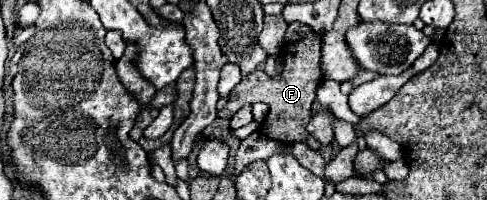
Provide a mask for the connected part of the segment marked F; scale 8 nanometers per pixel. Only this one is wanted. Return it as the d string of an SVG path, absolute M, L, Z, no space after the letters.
M309 33L307 39L289 43L283 49L283 61L285 69L279 77L269 77L265 71L257 69L249 75L245 75L229 93L229 101L223 107L223 111L217 111L217 117L221 119L231 119L233 113L237 111L237 105L253 105L257 101L265 101L269 105L269 113L263 121L263 135L281 141L285 145L291 143L307 143L311 149L319 149L321 145L307 133L307 121L313 115L311 105L315 101L315 89L321 83L321 69L319 69L319 59L321 59L321 37L317 33Z

